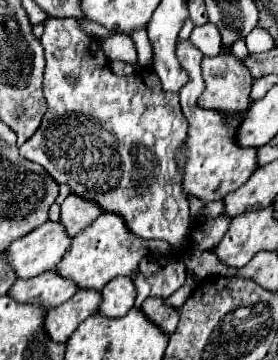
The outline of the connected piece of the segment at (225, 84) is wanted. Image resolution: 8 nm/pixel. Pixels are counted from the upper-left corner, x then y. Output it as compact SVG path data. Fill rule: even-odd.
M222 49L216 57L204 57L202 77L206 89L200 97L200 105L226 113L244 113L250 107L252 75L230 51Z

